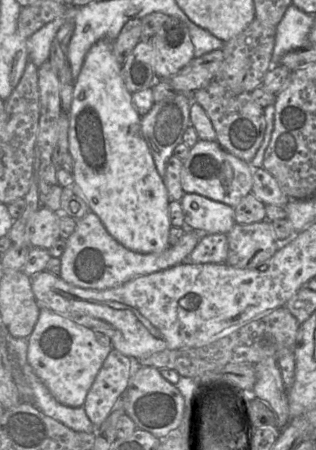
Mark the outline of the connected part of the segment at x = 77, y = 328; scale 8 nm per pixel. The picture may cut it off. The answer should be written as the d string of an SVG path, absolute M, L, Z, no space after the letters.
M41 308L38 321L28 337L28 362L51 395L69 407L84 406L105 359L113 349L110 339L50 309Z

